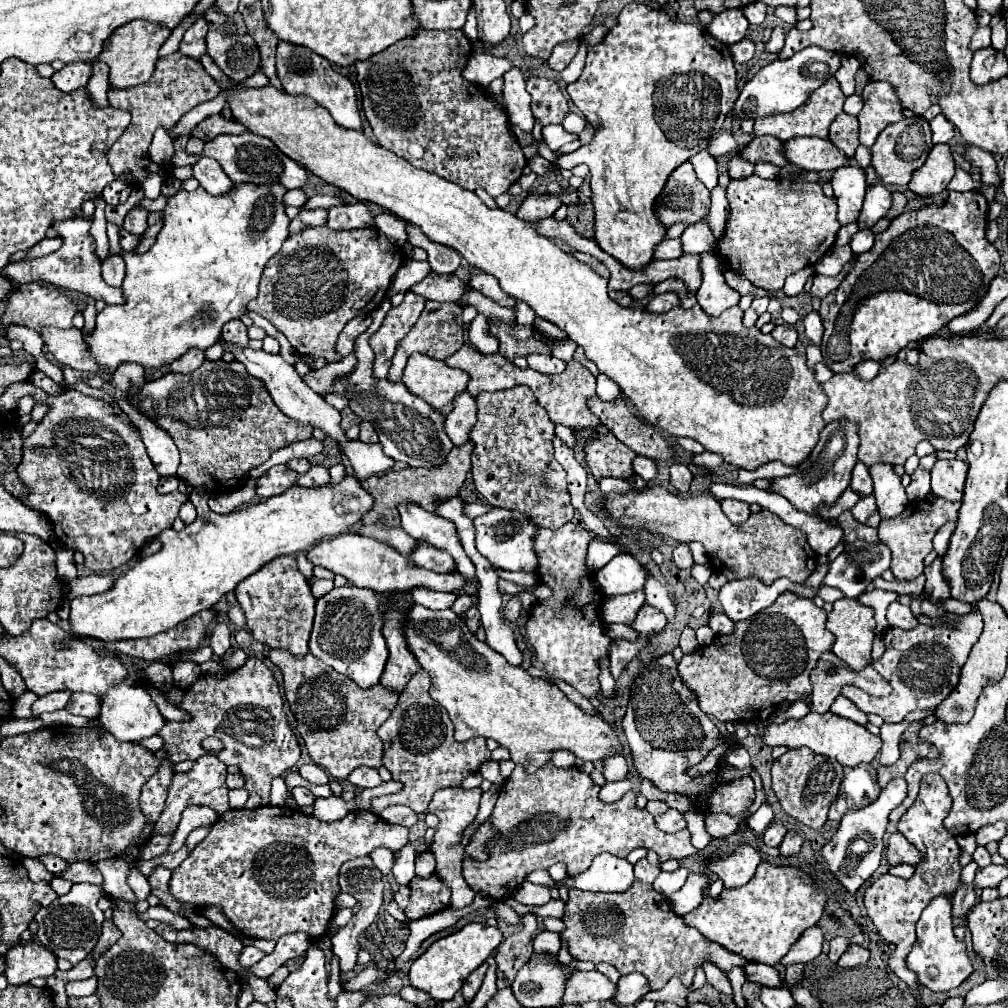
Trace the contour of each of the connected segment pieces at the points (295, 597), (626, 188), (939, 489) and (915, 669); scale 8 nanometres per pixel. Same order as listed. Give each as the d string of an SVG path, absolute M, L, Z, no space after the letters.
M280 556L280 560L264 564L260 572L254 572L248 580L242 580L234 594L246 614L246 626L256 640L270 648L284 648L294 656L304 656L308 652L316 600L310 594L308 580L302 572L298 572L292 556Z
M630 2L604 40L596 48L588 48L586 68L576 82L568 84L568 94L594 126L594 138L588 146L570 154L550 152L540 142L538 156L560 169L571 170L576 164L590 168L598 246L626 268L646 268L654 260L656 244L666 238L666 226L656 220L656 198L668 176L690 156L704 150L708 140L720 132L726 114L732 112L732 104L736 102L736 68L730 50L700 26L674 20L662 8Z
M938 460L932 468L932 492L938 498L960 502L964 496L966 472L968 464L964 460Z
M976 608L968 616L960 616L956 624L948 626L946 620L940 626L922 626L918 624L912 630L900 630L900 628L888 628L884 634L886 652L880 660L872 662L874 670L892 686L892 694L886 698L874 698L866 694L864 690L844 686L842 694L850 698L862 712L866 714L878 714L886 724L898 724L906 718L906 714L914 710L928 710L938 706L942 700L948 698L948 694L956 688L960 680L960 670L976 644L976 638L980 638L983 630L983 619Z

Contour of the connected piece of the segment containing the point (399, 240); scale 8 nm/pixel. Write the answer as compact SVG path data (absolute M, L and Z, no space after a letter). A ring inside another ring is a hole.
M378 214L374 216L376 218L376 228L380 232L384 232L394 244L402 246L408 242L408 230L406 230L406 222L396 218L396 216L390 216L390 214Z

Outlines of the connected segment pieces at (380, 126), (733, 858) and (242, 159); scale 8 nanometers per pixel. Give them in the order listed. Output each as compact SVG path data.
M420 30L418 36L400 40L372 58L358 62L358 82L362 92L364 114L378 138L378 144L396 156L402 156L416 168L440 174L442 178L466 188L484 188L492 198L508 192L522 176L526 156L520 144L512 138L504 110L496 108L490 94L462 78L462 68L472 54L472 42L462 30Z
M738 844L728 858L706 860L706 868L712 874L718 874L726 888L744 886L756 874L756 866L762 862L760 852L750 844Z
M244 132L240 136L218 136L218 138L210 140L210 142L206 142L202 154L198 156L189 155L185 150L177 151L171 162L176 167L194 165L202 156L218 160L222 170L228 174L228 178L232 182L254 182L254 184L274 184L274 182L280 182L288 190L304 188L304 184L306 184L306 174L308 172L298 162L294 162L286 154L282 154L272 140L256 136L252 132Z

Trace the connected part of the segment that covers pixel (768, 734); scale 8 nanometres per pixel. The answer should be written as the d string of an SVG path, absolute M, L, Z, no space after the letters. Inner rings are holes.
M810 712L808 716L804 716L800 720L788 718L782 724L768 722L766 732L762 736L762 742L770 748L776 748L776 746L802 748L802 746L806 746L816 754L838 760L842 766L858 766L862 762L872 762L876 758L876 754L880 752L880 746L882 746L880 736L874 736L864 726L860 726L848 718L836 716L832 712L826 712L826 714Z

